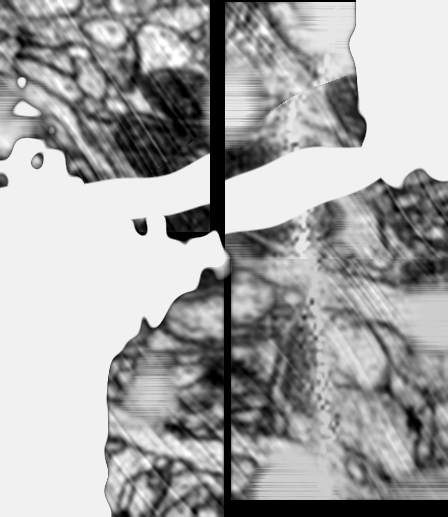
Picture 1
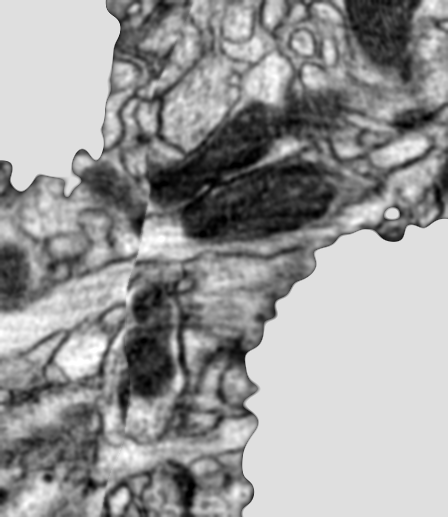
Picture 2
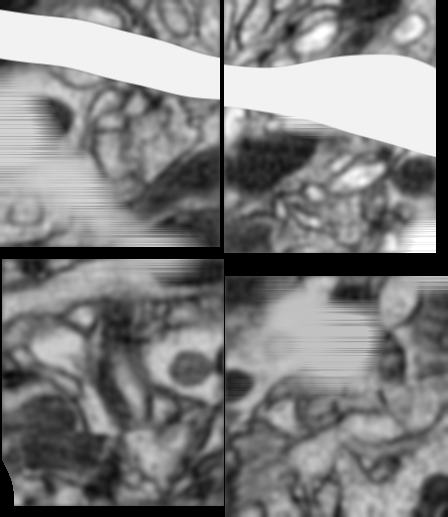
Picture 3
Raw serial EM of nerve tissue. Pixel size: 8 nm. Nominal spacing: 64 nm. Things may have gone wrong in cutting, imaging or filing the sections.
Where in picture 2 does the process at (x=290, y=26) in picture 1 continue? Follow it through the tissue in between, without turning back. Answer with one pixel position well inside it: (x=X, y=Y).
(x=180, y=60)

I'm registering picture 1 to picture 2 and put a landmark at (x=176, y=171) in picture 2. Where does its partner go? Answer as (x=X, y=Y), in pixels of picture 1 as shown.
(x=254, y=152)

